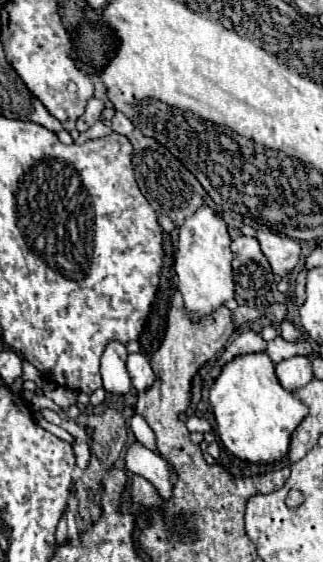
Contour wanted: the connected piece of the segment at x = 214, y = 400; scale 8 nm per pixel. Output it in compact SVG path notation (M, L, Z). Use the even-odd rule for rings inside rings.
M251 353L229 361L213 381L209 401L225 449L241 461L259 465L279 463L287 455L291 435L307 415L307 407L277 381L275 365L267 353Z

